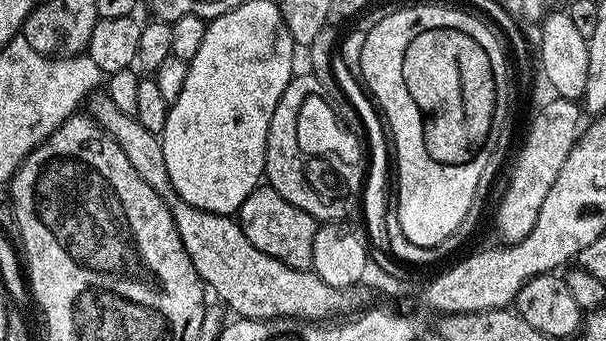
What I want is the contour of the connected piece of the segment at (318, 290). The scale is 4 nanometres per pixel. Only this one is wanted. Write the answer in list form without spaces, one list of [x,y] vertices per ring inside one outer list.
[[[103,99],[99,110],[93,113],[112,139],[122,147],[141,179],[156,191],[158,197],[169,207],[178,235],[185,246],[204,284],[240,318],[246,320],[298,319],[309,323],[328,320],[341,305],[342,290],[325,283],[312,270],[289,267],[272,256],[265,255],[249,243],[238,222],[227,216],[205,212],[181,198],[165,165],[162,140],[156,134],[145,131],[136,116],[123,114],[107,99]]]

